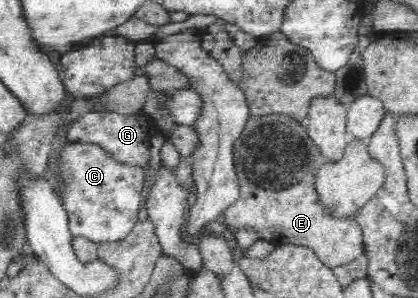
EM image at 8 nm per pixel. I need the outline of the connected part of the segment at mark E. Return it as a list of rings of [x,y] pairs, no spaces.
[[[285,114],[250,116],[234,146],[239,199],[224,212],[229,235],[252,228],[275,247],[297,244],[312,248],[328,267],[350,264],[364,253],[363,234],[354,217],[331,216],[316,194],[318,170],[327,160],[300,122]]]

